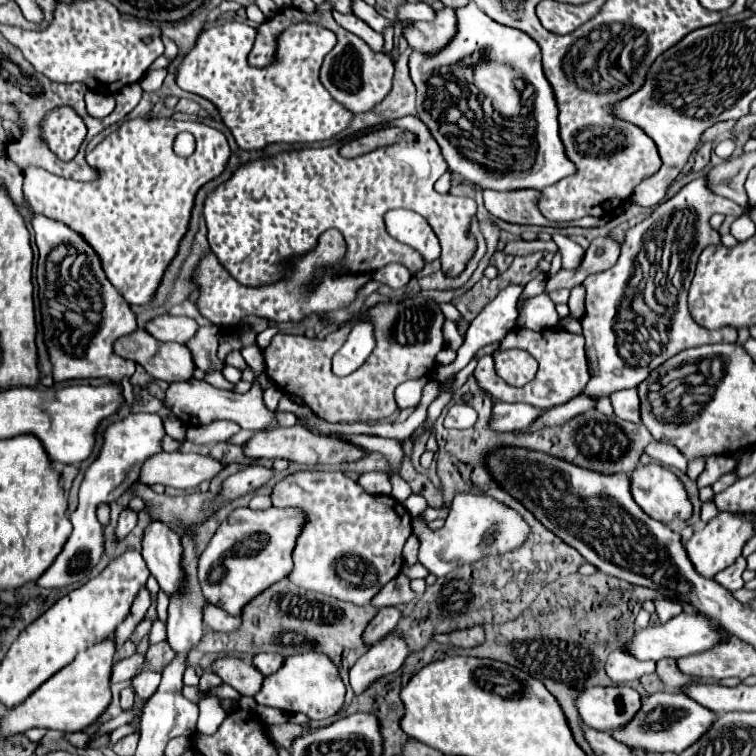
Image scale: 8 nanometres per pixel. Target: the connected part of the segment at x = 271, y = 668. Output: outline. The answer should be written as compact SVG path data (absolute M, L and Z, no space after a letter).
M261 653L261 655L253 657L253 663L257 665L257 669L263 675L273 675L273 673L277 673L283 667L285 657L277 655L277 653Z

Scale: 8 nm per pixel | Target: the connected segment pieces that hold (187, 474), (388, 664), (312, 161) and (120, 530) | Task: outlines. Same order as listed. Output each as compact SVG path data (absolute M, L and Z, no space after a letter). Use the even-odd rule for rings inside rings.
M161 451L159 455L153 455L153 459L145 461L139 479L145 485L161 483L165 487L191 489L199 487L203 481L211 481L225 467L227 463L217 461L211 455Z
M385 637L377 645L373 645L365 655L357 659L357 663L349 671L349 681L355 695L365 693L381 677L395 673L403 665L407 653L409 651L405 643L393 637Z
M409 117L403 119L403 123L411 123L413 135L417 137L415 143L397 143L389 147L375 149L367 155L345 159L339 155L339 149L331 153L327 147L317 149L301 149L301 151L289 151L283 155L277 155L273 159L263 161L251 161L247 167L239 167L235 175L219 185L205 203L205 221L209 229L209 243L213 245L213 251L219 259L219 263L243 285L257 287L257 285L273 285L281 279L289 277L289 261L295 257L303 257L305 253L313 251L317 247L317 239L327 229L339 229L347 241L347 257L345 267L353 273L373 273L389 263L401 263L405 265L411 274L416 274L424 267L422 256L414 249L405 247L397 239L393 239L387 229L383 215L391 209L411 209L419 215L423 215L429 225L435 229L441 241L441 261L445 267L445 273L451 277L459 275L465 269L467 259L475 251L475 241L467 235L469 219L475 215L475 201L469 197L451 197L451 195L439 195L433 189L433 183L447 171L447 163L441 157L441 149L437 147L437 141L433 135L429 135L429 129ZM327 155L331 155L331 163L327 163Z
M125 507L125 509L121 511L121 517L119 517L119 525L117 525L117 537L119 537L119 539L123 539L127 533L131 533L131 531L135 529L137 521L139 521L137 511L133 511L133 509Z

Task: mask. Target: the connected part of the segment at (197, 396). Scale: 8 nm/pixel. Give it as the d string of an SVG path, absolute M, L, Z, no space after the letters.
M256 345L247 346L241 349L241 355L245 359L247 365L254 371L253 389L247 393L229 393L223 389L217 389L205 381L185 381L185 383L171 383L165 391L165 399L163 405L167 409L171 409L187 427L199 427L199 425L209 425L217 419L229 419L235 421L241 429L263 429L263 427L277 427L277 419L273 415L273 411L269 411L263 403L263 393L257 385L257 375L263 370L263 357L261 349Z

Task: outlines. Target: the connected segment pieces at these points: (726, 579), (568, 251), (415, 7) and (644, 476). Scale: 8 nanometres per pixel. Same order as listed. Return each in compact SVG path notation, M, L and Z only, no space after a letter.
M739 557L733 565L729 565L723 571L719 571L715 575L715 581L719 585L723 585L725 589L729 589L729 591L737 591L737 589L743 587L743 579L741 579L743 571L745 571L745 557Z
M555 233L551 237L553 237L553 241L557 243L557 247L559 247L561 252L562 268L573 269L573 267L579 267L585 251L577 243L573 243L569 237L565 237L565 235Z
M405 3L400 5L397 12L397 27L394 29L394 48L398 48L401 37L401 23L403 19L415 19L415 21L433 21L437 17L437 11L427 3Z
M657 463L639 465L637 471L633 471L633 475L631 475L631 493L633 493L633 499L637 501L637 505L647 515L651 515L655 521L661 521L661 523L671 523L675 519L687 521L693 515L693 505L689 501L683 481L675 473L665 469L663 465L657 465Z

